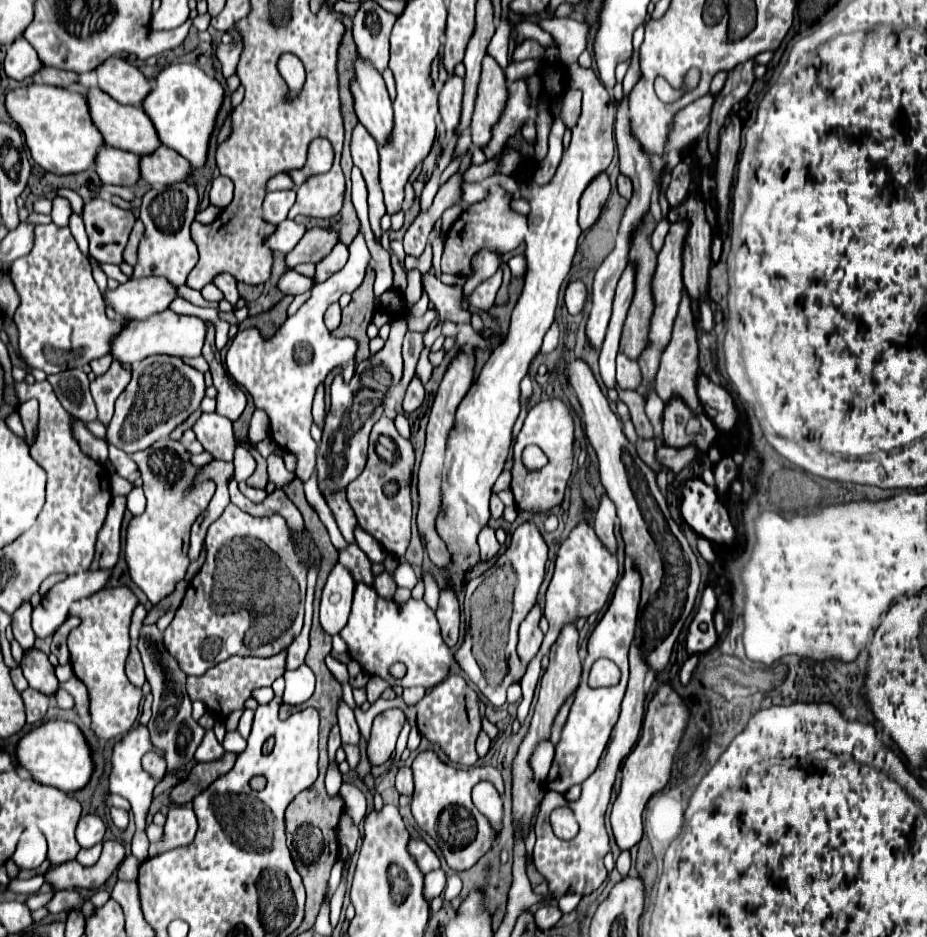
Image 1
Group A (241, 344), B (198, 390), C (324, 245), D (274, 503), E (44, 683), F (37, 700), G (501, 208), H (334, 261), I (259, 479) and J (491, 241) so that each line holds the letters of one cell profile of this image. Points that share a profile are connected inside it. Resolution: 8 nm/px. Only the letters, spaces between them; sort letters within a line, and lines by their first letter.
A
B
C
D
E
F
G J
H
I

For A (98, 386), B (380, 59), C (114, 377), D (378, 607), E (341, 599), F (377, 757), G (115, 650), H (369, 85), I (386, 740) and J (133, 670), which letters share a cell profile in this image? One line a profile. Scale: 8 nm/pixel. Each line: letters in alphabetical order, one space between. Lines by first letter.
A C
B
D
E
F I
G
H
J

